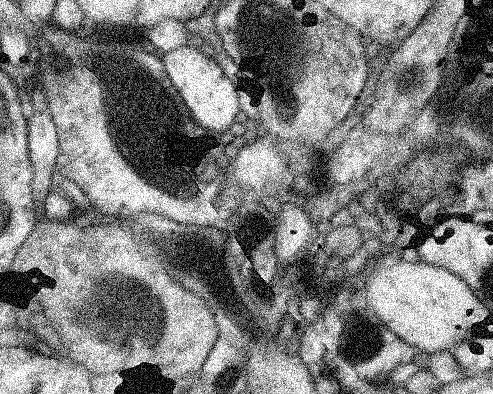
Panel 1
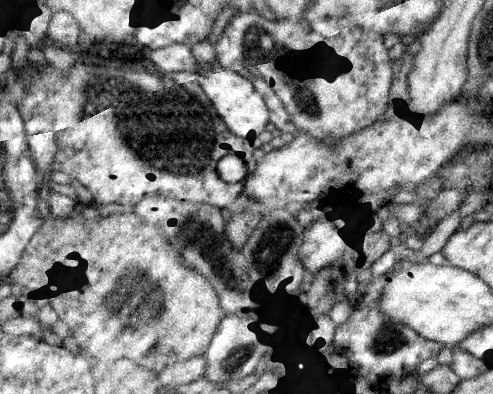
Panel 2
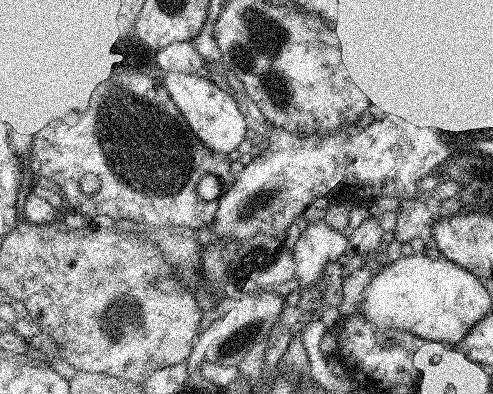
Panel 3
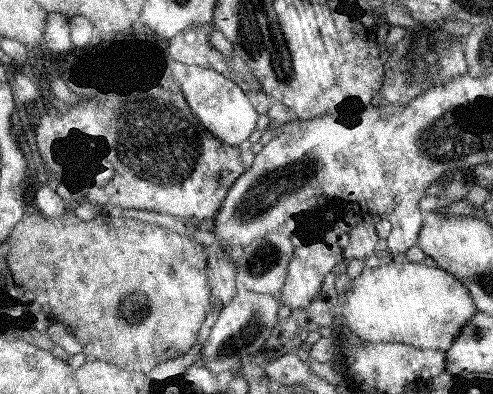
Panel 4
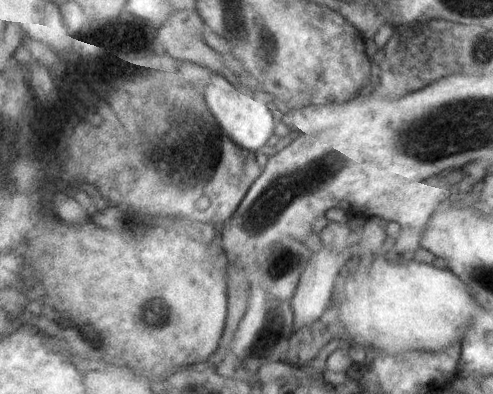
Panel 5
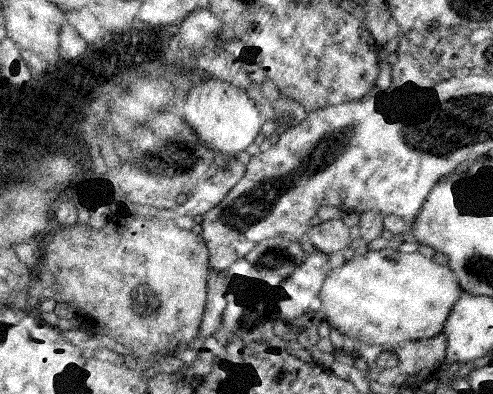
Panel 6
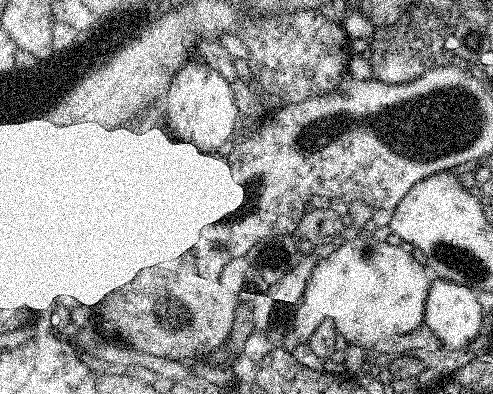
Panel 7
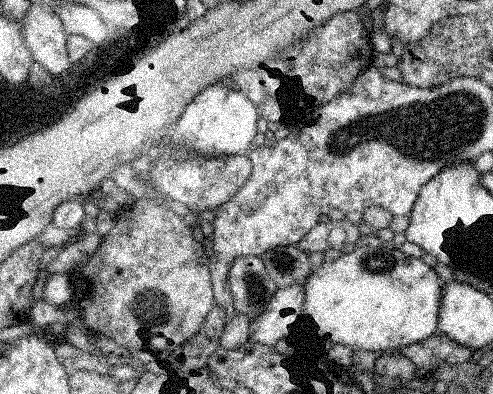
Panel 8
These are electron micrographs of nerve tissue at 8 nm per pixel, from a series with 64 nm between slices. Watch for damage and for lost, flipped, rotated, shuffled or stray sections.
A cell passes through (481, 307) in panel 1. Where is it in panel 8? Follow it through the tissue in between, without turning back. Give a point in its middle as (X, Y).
(375, 300)

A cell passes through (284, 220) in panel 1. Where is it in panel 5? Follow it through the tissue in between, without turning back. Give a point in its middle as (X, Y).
(322, 280)

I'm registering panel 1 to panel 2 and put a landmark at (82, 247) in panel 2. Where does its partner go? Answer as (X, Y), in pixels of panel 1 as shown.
(77, 255)

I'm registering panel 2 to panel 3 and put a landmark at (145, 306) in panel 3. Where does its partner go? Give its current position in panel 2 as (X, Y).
(164, 290)

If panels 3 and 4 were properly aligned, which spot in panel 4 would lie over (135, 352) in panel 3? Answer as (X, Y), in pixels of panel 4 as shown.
(143, 342)

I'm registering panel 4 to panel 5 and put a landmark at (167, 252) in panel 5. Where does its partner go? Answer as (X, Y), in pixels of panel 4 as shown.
(149, 243)

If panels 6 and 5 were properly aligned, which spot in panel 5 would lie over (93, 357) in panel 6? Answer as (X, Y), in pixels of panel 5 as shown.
(95, 370)

